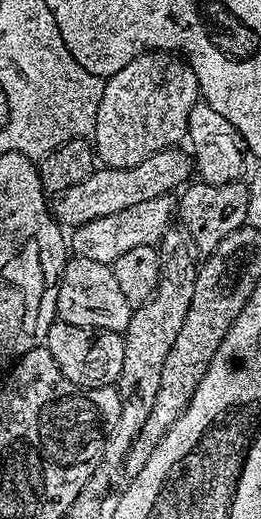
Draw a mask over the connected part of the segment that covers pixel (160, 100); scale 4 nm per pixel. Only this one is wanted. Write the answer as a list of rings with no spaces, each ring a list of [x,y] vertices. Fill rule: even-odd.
[[[147,52],[136,56],[132,64],[124,64],[120,72],[105,79],[100,96],[100,108],[96,112],[96,124],[92,135],[96,158],[103,167],[132,169],[150,154],[166,147],[177,147],[187,137],[189,116],[193,106],[200,101],[198,81],[189,62],[174,52]]]

